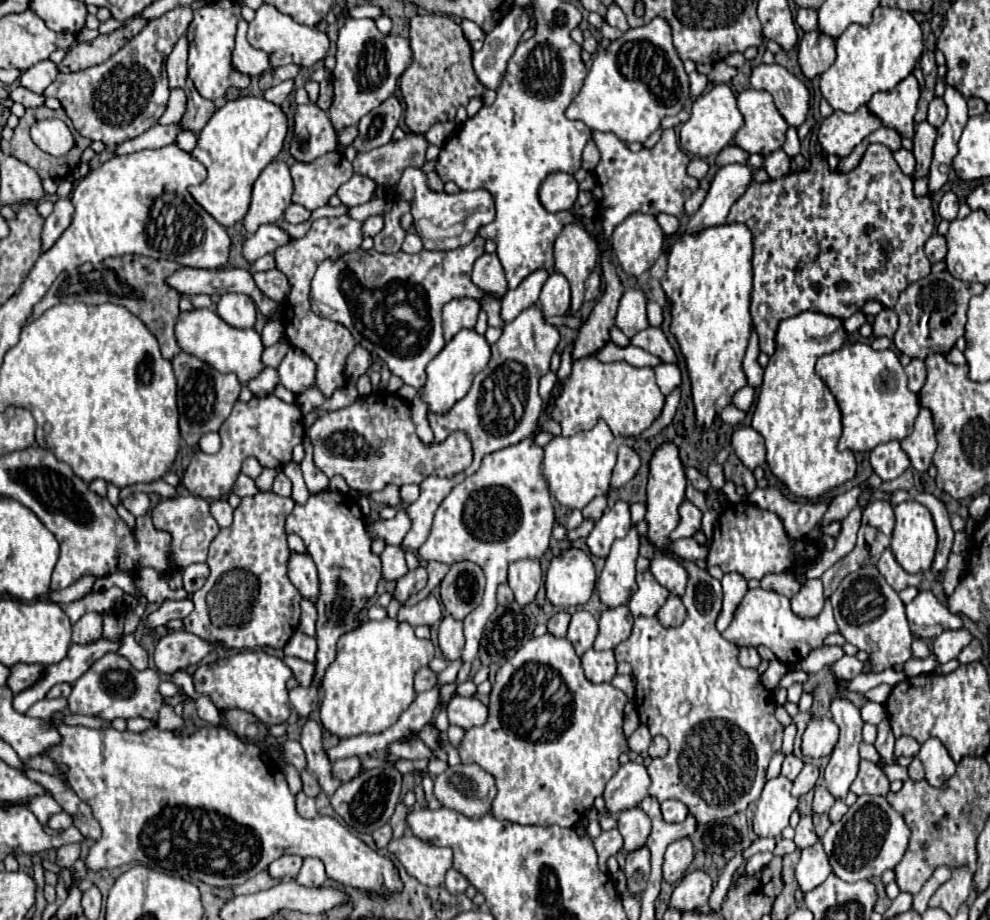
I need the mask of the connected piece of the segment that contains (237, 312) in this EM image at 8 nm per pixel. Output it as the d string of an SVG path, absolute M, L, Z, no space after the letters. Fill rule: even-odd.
M227 293L217 303L219 317L237 329L249 329L255 325L257 319L257 307L251 297L245 297L243 293Z

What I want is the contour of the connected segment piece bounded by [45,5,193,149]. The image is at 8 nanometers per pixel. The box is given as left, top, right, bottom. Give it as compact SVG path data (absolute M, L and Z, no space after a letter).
M189 5L171 9L129 39L127 45L105 63L77 73L59 73L45 95L61 101L65 113L83 137L103 141L109 149L145 133L167 109L169 85L165 77L165 59L179 37L187 33L191 19L193 11Z

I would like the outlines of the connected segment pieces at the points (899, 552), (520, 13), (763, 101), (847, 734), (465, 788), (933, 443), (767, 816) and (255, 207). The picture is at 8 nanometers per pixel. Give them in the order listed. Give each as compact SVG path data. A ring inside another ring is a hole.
M903 501L895 505L893 511L895 511L895 529L893 529L891 551L895 559L907 573L929 571L935 557L935 549L937 549L937 533L935 533L935 525L929 509L917 501Z
M511 7L511 11L495 25L495 29L485 35L483 49L473 53L475 75L487 89L499 87L507 61L527 29L529 13L523 7Z
M747 89L737 97L737 107L745 119L735 135L735 143L747 153L763 153L765 157L785 143L789 129L767 91Z
M845 697L831 701L831 715L839 727L839 743L831 753L831 761L825 767L825 787L835 799L845 799L859 769L859 745L863 719L859 709Z
M479 765L447 767L437 779L433 789L437 801L465 817L483 817L491 811L493 797L497 795L495 779Z
M921 407L919 417L915 419L913 433L901 441L901 449L907 453L913 469L925 473L931 467L931 459L937 449L937 439L929 409Z
M783 775L765 783L753 817L753 831L757 837L775 837L787 825L791 813L797 809L797 799L791 797L791 781Z
M269 163L253 187L251 207L243 219L243 229L253 235L265 223L283 219L285 209L291 205L293 181L287 163Z

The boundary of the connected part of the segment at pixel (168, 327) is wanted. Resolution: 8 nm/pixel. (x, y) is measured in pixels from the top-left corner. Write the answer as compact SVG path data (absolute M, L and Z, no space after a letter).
M123 255L123 257L107 257L105 261L101 261L101 263L97 263L97 265L93 265L93 263L85 263L85 265L81 265L81 267L77 267L77 269L73 269L73 271L69 271L69 273L61 273L55 281L53 281L53 285L49 287L49 291L47 291L47 295L33 307L33 317L29 319L29 321L33 321L33 319L37 319L41 313L45 313L49 307L53 307L53 305L59 305L59 303L75 303L75 301L81 301L81 303L87 303L87 305L101 305L101 303L115 303L115 305L121 305L121 307L125 307L129 313L133 313L137 319L141 319L145 325L147 325L147 329L155 335L155 339L159 341L159 347L161 347L161 353L163 353L163 357L165 359L173 359L177 353L181 353L181 349L179 349L179 345L177 345L177 341L175 341L175 335L173 335L173 327L175 327L175 321L177 321L177 317L179 317L179 299L181 299L181 295L177 293L177 291L173 291L171 287L167 287L167 283L165 283L165 279L167 279L167 275L171 275L171 273L175 273L179 269L179 265L175 263L175 261L165 261L165 259L153 259L153 257L141 257L141 255Z

